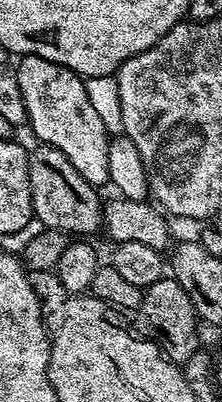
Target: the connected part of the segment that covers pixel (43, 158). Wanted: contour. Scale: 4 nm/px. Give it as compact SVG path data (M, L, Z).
M39 144L35 153L29 154L30 198L34 208L33 216L48 229L59 229L67 235L90 235L103 228L103 202L98 202L99 190L72 167L72 163L59 149L51 145Z

